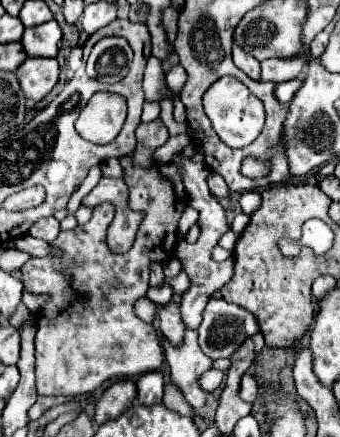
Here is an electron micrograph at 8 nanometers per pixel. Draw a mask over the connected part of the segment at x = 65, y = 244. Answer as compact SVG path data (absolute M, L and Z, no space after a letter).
M131 157L119 159L123 167L123 181L129 187L129 205L131 209L145 211L145 221L137 231L137 239L125 255L115 255L107 247L107 227L115 217L115 207L111 203L101 203L93 209L93 217L87 225L77 225L73 231L61 231L51 247L61 251L59 257L45 255L45 257L31 257L23 267L23 285L27 293L47 295L49 299L43 303L41 313L37 317L37 391L39 395L85 395L99 389L109 379L125 379L143 375L149 371L157 371L163 365L163 349L159 333L153 325L141 321L135 311L133 303L139 297L145 297L149 289L149 273L151 261L163 263L169 261L177 243L177 221L187 205L187 193L179 171L173 163L153 163L151 167L139 167L133 163Z

